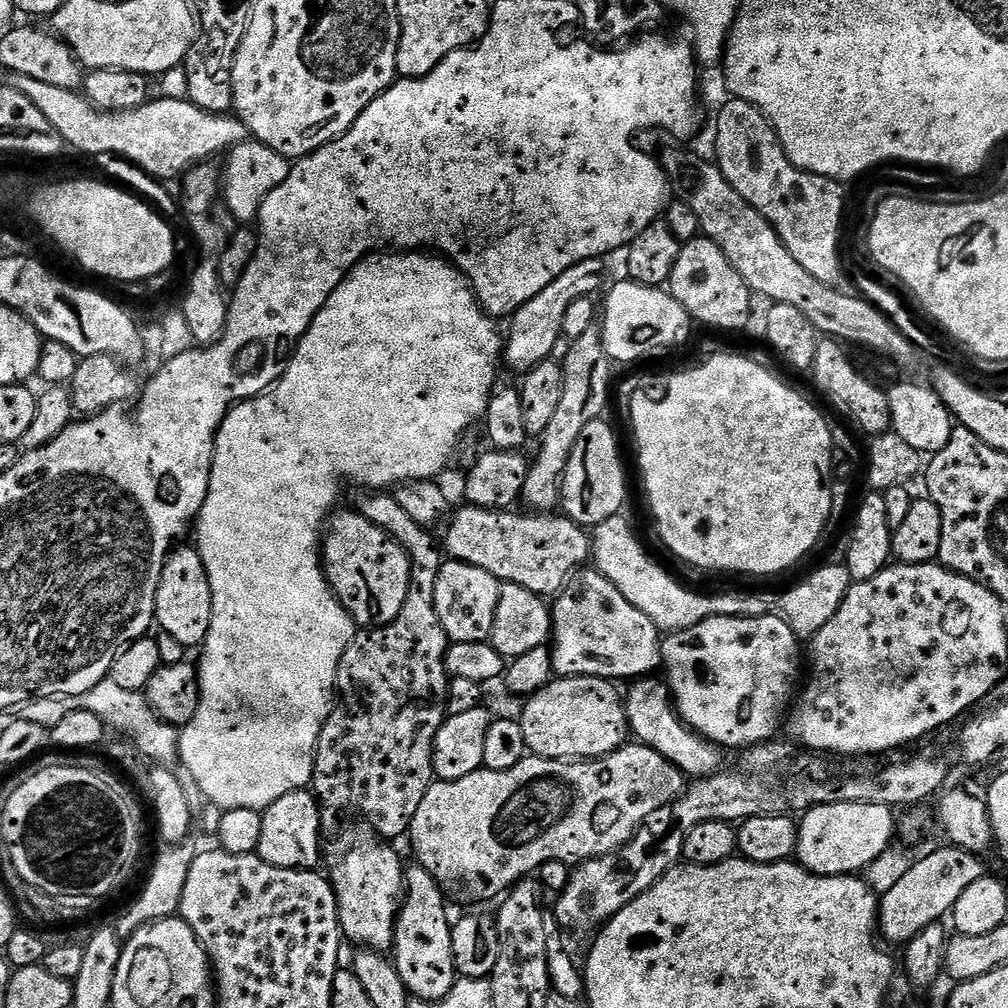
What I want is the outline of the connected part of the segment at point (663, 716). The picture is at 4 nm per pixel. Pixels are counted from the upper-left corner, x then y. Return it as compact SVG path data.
M640 678L626 692L628 710L628 726L631 735L647 748L658 750L662 758L666 758L688 778L715 776L725 767L725 753L705 736L692 731L674 707L671 691L667 683L656 681L656 678Z

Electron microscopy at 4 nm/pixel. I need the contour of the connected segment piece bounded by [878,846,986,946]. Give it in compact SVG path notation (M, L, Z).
M943 846L937 852L932 852L929 856L924 856L913 861L913 864L906 872L905 877L894 886L883 889L882 895L878 900L878 928L892 944L907 945L909 940L926 930L926 926L939 924L951 913L952 907L962 898L962 890L966 890L973 882L978 882L986 874L986 868L979 855L975 852L968 852L964 848L955 846Z

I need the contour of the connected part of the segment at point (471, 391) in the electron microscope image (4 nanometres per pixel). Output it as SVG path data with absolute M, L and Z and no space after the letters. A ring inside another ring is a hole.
M396 250L391 254L373 254L364 257L360 263L354 265L349 271L348 276L334 290L334 294L330 294L330 298L326 302L326 306L322 306L322 310L318 310L318 314L314 318L314 322L308 327L307 334L300 339L296 345L295 352L292 353L288 368L284 372L284 376L277 384L272 385L268 391L261 396L254 396L250 400L242 400L239 404L233 404L228 409L226 418L221 422L220 428L216 432L216 449L214 450L214 458L212 459L212 473L210 474L210 486L206 494L206 502L202 506L200 515L196 517L194 525L194 536L196 532L196 541L194 547L199 552L202 562L206 566L206 574L210 578L210 590L214 598L214 614L210 622L210 630L208 637L204 639L202 651L199 653L198 659L198 679L200 682L200 705L194 714L192 721L183 725L180 732L180 755L179 763L184 763L186 771L192 775L194 783L200 787L200 792L205 797L207 803L217 804L219 808L225 810L230 808L255 808L263 810L269 808L274 802L278 802L278 798L282 798L282 794L290 794L307 789L312 783L312 771L314 770L314 762L316 761L316 743L322 734L325 722L328 721L328 715L332 713L334 707L334 693L336 691L336 675L338 674L338 666L342 662L342 654L346 654L346 650L350 646L350 642L356 636L358 625L352 621L352 616L347 610L340 605L338 598L332 592L332 587L328 584L328 579L324 577L324 566L322 563L322 532L326 521L331 517L336 504L340 500L340 487L343 486L344 480L349 480L352 484L361 484L364 490L392 490L401 484L410 484L413 480L436 480L439 472L447 466L452 460L452 455L456 452L456 447L460 444L460 435L471 426L472 423L479 421L483 417L484 412L488 409L488 399L492 393L492 387L496 385L496 377L499 365L502 360L502 332L496 329L497 321L484 311L484 307L477 300L475 292L472 291L472 285L468 283L467 276L456 267L455 264L447 259L441 258L436 254L429 254L424 250Z

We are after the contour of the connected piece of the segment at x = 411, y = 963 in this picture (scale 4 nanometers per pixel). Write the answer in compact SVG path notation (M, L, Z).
M413 863L407 869L404 886L406 891L402 897L400 916L396 920L396 942L394 945L396 969L406 986L409 997L429 1001L446 999L458 979L454 946L452 945L453 921L448 920L448 904L444 901L446 893L438 881L432 877L430 870L426 870L417 863Z

